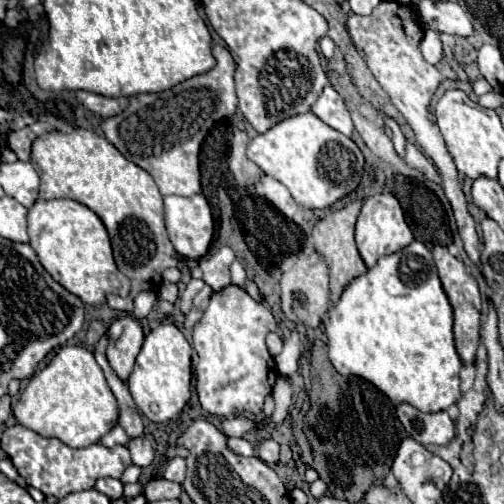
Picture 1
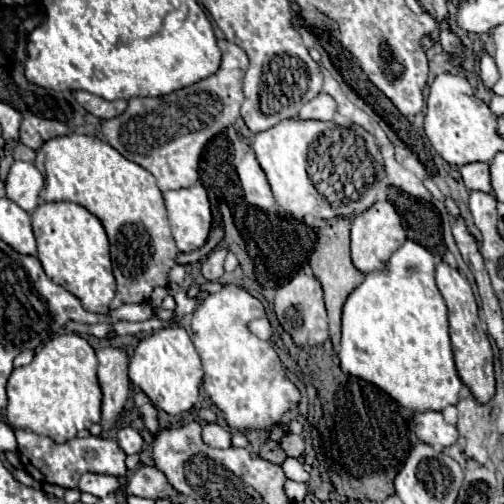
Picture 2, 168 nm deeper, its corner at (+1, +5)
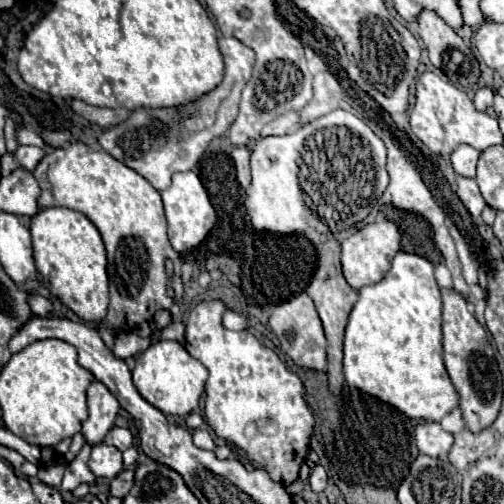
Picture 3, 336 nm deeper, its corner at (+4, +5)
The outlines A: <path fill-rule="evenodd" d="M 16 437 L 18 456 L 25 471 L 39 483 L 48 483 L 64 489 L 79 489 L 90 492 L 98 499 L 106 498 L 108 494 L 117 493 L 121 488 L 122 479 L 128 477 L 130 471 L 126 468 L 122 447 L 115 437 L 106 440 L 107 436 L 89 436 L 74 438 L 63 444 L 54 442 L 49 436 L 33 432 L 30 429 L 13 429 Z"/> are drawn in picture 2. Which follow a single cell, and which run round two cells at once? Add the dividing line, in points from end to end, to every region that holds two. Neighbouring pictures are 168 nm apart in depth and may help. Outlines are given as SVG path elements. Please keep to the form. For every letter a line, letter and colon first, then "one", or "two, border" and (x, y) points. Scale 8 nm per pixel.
A: two, border (121, 479), (106, 473), (86, 472), (78, 479), (79, 488)

